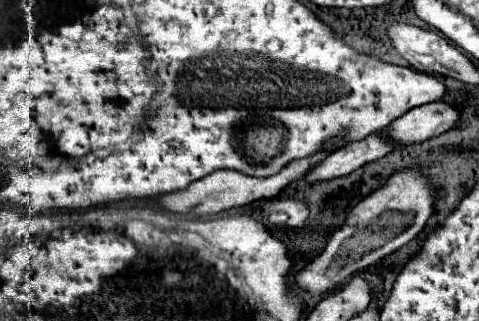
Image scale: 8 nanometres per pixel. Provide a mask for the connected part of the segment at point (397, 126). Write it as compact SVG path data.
M430 102L424 106L416 106L408 110L404 116L396 118L388 128L388 136L412 144L412 142L422 142L434 136L440 136L454 128L454 124L460 120L460 112L446 104L446 102Z

